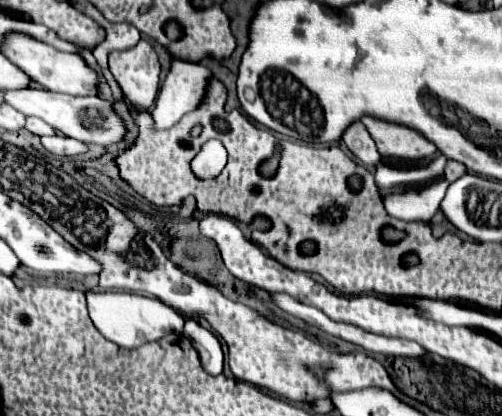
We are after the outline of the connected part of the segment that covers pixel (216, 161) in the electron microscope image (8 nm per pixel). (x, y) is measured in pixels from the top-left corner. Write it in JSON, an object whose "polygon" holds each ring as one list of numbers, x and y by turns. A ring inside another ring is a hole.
{"polygon":[[212,139,203,145,199,155,193,159,191,169,199,179,203,179,203,177,209,179,209,177,217,177,226,163,227,151,225,147,219,140]]}

